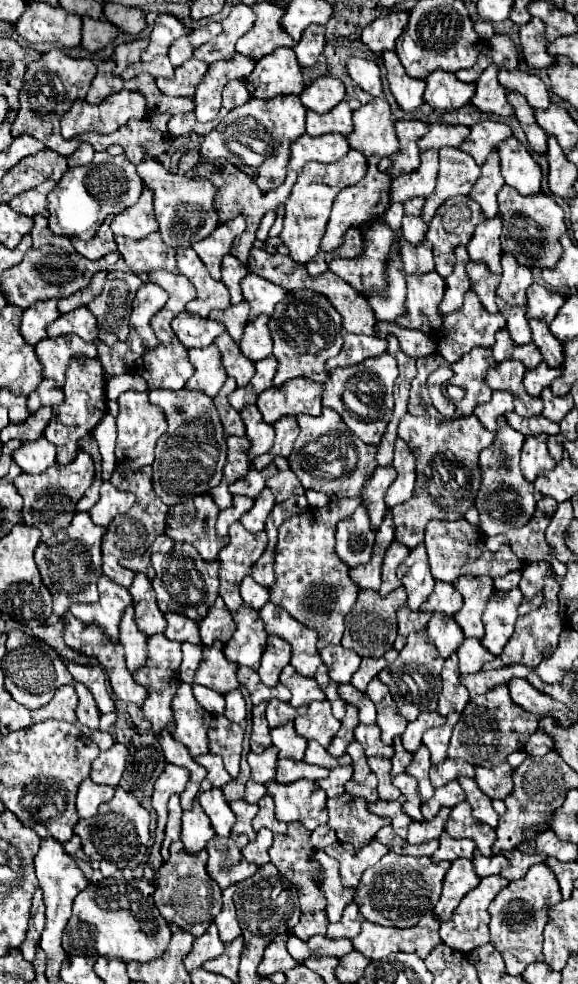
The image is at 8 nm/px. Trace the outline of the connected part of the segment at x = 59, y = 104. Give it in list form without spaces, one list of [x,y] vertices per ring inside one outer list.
[[[51,49],[49,53],[41,55],[41,59],[31,61],[23,77],[23,87],[19,91],[19,113],[13,123],[13,137],[33,135],[35,139],[43,141],[47,149],[53,149],[61,155],[67,155],[77,149],[83,139],[65,141],[59,131],[59,119],[71,109],[73,101],[85,99],[95,73],[97,67],[91,59],[73,59],[61,49]]]

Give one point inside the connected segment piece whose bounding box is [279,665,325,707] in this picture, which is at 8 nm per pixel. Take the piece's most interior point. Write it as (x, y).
(304, 689)

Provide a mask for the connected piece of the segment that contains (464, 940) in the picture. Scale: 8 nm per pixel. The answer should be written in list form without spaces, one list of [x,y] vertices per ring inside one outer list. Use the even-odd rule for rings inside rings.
[[[499,875],[481,879],[481,883],[461,899],[457,909],[453,911],[453,917],[447,923],[441,923],[439,935],[441,935],[443,943],[457,949],[457,951],[463,951],[463,953],[469,953],[475,947],[481,947],[481,945],[489,943],[489,913],[487,913],[487,907],[495,899],[495,895],[507,885],[509,885],[509,881],[499,877]]]

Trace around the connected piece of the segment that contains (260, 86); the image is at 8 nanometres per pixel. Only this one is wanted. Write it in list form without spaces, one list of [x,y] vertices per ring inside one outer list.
[[[279,47],[255,63],[255,69],[247,77],[247,91],[259,99],[271,99],[277,95],[299,95],[305,89],[301,67],[293,49]]]

